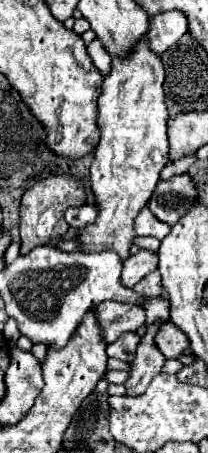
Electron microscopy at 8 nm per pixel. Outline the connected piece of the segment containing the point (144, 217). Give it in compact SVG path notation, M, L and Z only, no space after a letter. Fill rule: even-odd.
M144 207L138 217L136 217L136 235L150 235L156 239L164 239L170 233L170 225L160 223L160 219L156 219L152 215L152 211L148 211L148 207Z

